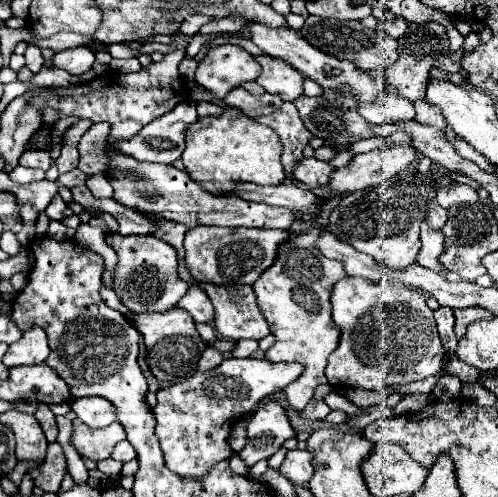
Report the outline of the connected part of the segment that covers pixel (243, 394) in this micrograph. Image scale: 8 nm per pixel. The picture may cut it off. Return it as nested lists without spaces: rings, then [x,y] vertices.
[[[228,358],[212,372],[196,372],[180,384],[158,390],[158,404],[152,410],[168,468],[178,476],[204,476],[208,468],[232,454],[228,446],[232,424],[246,412],[252,412],[258,402],[286,390],[302,372],[304,364],[298,362],[274,364],[258,358]]]

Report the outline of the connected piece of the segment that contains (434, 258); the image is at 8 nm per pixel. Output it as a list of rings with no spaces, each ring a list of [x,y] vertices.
[[[422,222],[422,248],[420,248],[420,256],[416,258],[416,262],[424,268],[430,268],[432,272],[444,276],[448,270],[442,268],[442,264],[438,262],[440,252],[444,252],[444,234],[442,230],[436,230],[432,226],[428,226],[428,222]]]

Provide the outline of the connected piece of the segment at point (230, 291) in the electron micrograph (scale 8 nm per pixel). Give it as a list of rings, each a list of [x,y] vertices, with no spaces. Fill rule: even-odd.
[[[200,284],[206,292],[210,302],[214,304],[214,330],[228,338],[228,340],[242,340],[242,338],[250,338],[250,340],[260,340],[264,336],[270,334],[268,322],[264,320],[258,304],[256,304],[256,296],[252,286],[242,286],[242,288],[212,288],[208,284]]]

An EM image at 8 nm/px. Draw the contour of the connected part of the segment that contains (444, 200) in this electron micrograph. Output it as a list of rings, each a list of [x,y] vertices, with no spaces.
[[[450,184],[448,188],[436,190],[436,202],[444,208],[450,208],[454,204],[466,204],[466,202],[480,202],[478,192],[470,188],[468,184]]]

